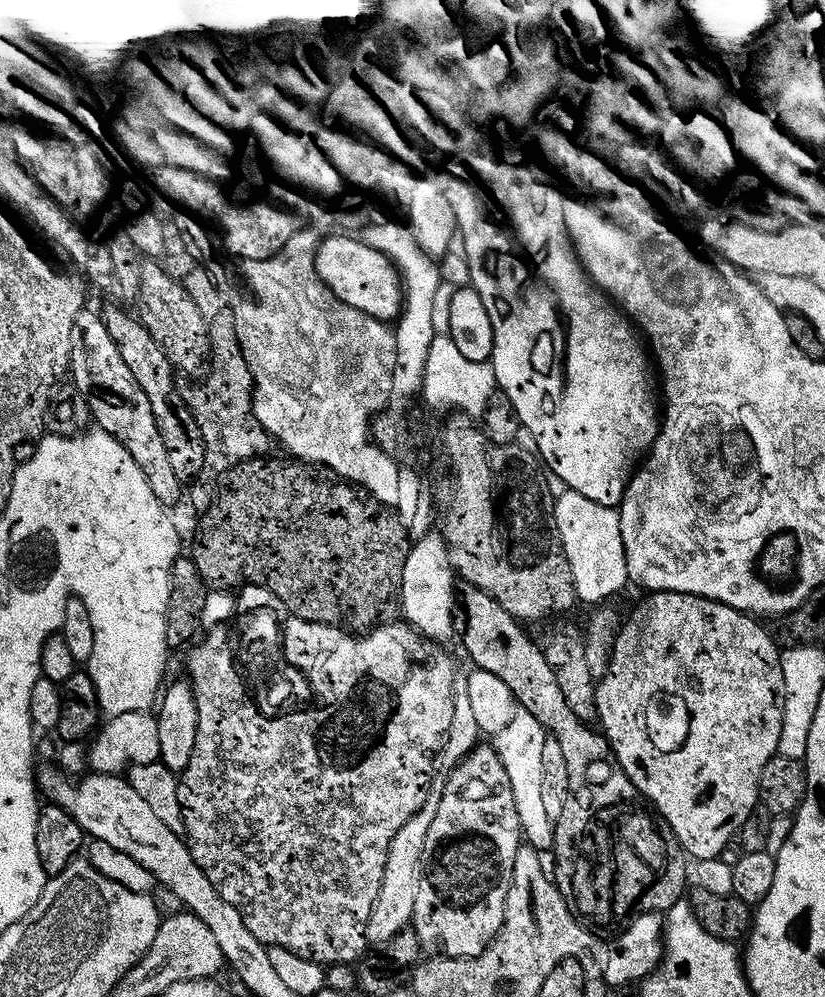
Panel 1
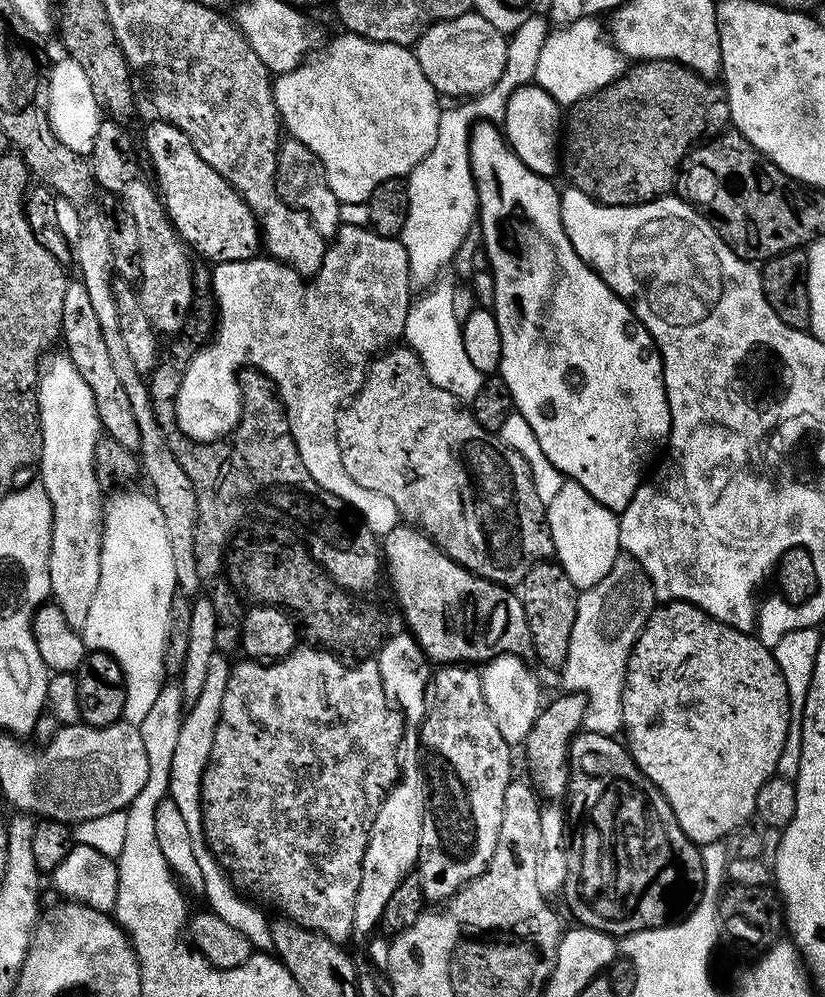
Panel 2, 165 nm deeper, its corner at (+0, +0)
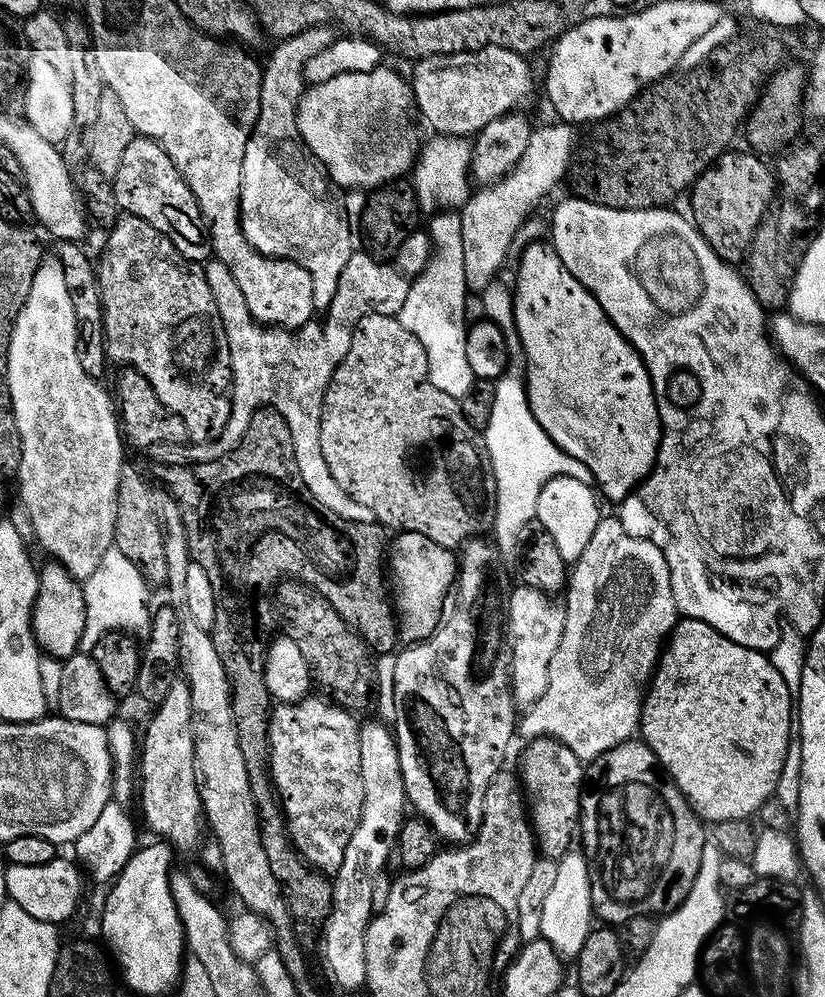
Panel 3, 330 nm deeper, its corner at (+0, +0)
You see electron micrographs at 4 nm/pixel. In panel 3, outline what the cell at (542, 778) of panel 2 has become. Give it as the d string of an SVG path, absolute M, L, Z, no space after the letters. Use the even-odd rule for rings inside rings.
M531 737L520 756L518 775L524 789L529 823L537 851L545 859L560 859L574 842L579 827L580 802L586 771L583 761L555 737Z

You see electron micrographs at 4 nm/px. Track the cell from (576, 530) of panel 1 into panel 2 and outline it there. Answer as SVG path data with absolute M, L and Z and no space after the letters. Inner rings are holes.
M565 482L562 490L558 490L558 494L554 494L554 498L546 506L546 511L548 513L548 529L554 542L554 560L555 563L562 566L562 570L566 570L566 578L570 578L570 582L574 582L577 590L583 590L602 582L602 578L606 578L606 574L610 574L617 556L622 552L619 515L606 506L602 506L602 502L598 502L575 482Z

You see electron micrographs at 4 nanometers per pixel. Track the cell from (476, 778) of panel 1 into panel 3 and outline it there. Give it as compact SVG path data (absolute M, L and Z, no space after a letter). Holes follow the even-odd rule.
M473 538L463 545L458 552L458 571L454 591L450 596L450 603L440 621L440 624L425 640L419 640L417 644L401 647L395 653L396 661L392 664L392 677L390 683L394 694L394 735L396 739L397 752L400 755L402 778L405 784L407 803L414 809L415 815L421 816L436 832L441 841L449 840L452 846L467 844L474 833L480 828L484 815L482 806L486 798L486 786L490 786L490 778L494 778L496 772L501 771L504 755L512 744L512 735L518 732L518 709L516 701L512 698L512 677L510 675L510 649L506 639L506 625L508 623L508 572L504 569L502 553L491 539Z

